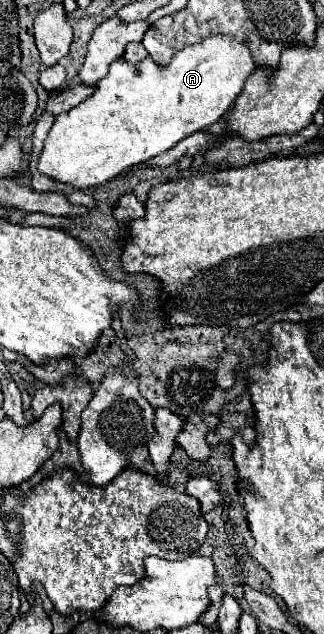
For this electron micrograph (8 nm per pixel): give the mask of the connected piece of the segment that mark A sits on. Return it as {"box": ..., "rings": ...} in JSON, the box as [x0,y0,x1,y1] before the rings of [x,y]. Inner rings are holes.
{"box":[38,35,254,191],"rings":[[[216,35],[182,49],[168,67],[156,65],[150,57],[130,63],[116,59],[96,91],[68,113],[56,117],[44,149],[38,157],[38,171],[54,181],[90,191],[126,169],[140,165],[184,137],[216,123],[232,105],[244,81],[254,71],[252,55],[238,41]]]}

